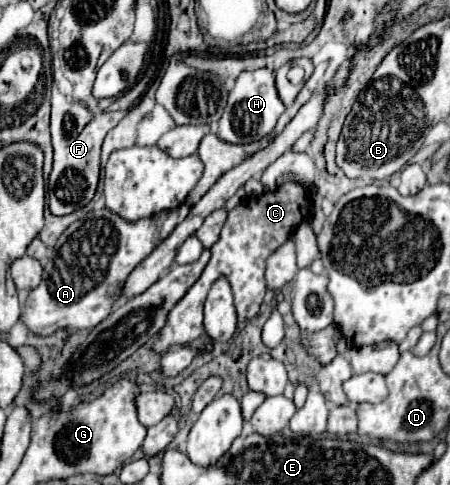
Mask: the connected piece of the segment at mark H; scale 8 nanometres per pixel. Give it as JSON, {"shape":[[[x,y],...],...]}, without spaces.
{"shape":[[[269,69],[245,71],[237,77],[235,87],[229,93],[225,113],[219,119],[217,137],[231,145],[255,143],[273,131],[273,127],[283,111],[285,111],[285,105],[279,101],[279,95],[275,89],[275,73]]]}

